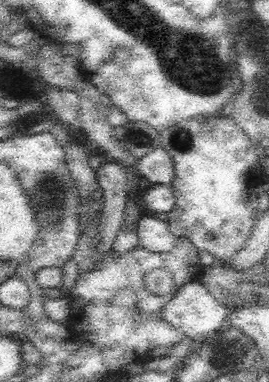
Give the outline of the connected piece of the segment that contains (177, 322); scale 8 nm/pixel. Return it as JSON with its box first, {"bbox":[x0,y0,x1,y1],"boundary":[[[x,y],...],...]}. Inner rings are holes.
{"bbox":[161,282,231,340],"boundary":[[[188,282],[184,288],[180,288],[174,298],[170,299],[163,311],[161,317],[170,324],[170,326],[182,331],[184,336],[194,340],[212,339],[218,329],[225,328],[231,309],[222,306],[222,301],[218,296],[212,296],[210,292],[200,282]]]}

